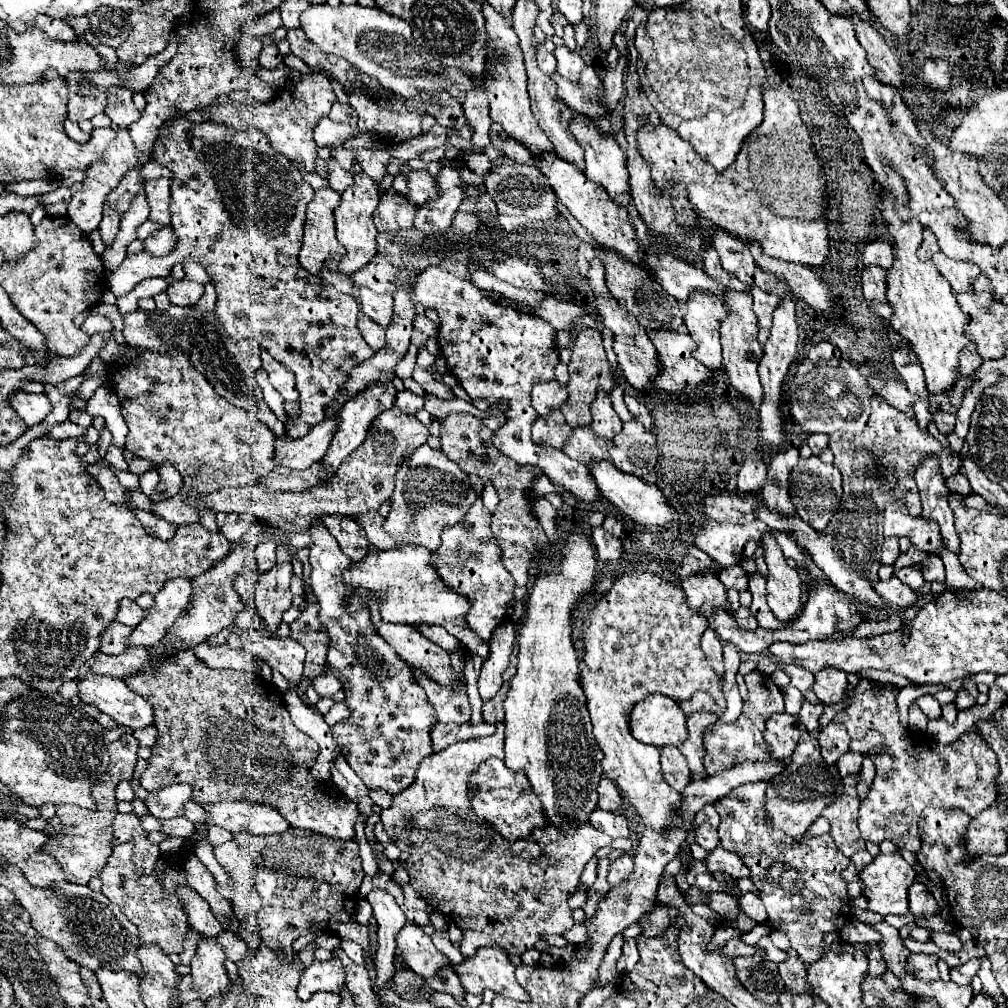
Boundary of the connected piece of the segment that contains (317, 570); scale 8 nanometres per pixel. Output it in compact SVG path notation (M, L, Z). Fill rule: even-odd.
M312 522L306 532L312 538L310 580L320 604L320 622L324 622L330 636L328 664L344 682L346 702L352 712L348 720L332 726L334 740L346 748L348 766L366 786L398 794L414 782L422 758L432 754L428 732L436 724L434 710L396 650L376 634L368 610L356 610L356 614L344 610L344 598L348 596L344 570L352 566L352 560L344 556L324 522Z

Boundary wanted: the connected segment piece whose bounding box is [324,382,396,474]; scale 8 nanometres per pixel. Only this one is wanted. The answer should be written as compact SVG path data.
M388 382L388 386L368 386L368 390L360 390L360 394L356 394L356 398L348 400L342 408L340 408L340 422L332 440L332 446L328 448L328 454L324 456L324 468L328 474L336 474L338 466L342 464L342 460L356 450L358 446L364 444L364 438L368 436L368 426L372 424L372 418L376 418L376 414L380 414L380 410L388 410L388 406L392 406L396 398L396 388L392 382Z

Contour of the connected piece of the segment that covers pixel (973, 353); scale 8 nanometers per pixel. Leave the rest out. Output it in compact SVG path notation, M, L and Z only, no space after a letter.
M970 342L970 344L964 348L964 352L960 354L960 374L962 374L962 376L970 376L982 362L984 362L984 360L980 358L980 354L978 354L978 350L976 350L976 344Z

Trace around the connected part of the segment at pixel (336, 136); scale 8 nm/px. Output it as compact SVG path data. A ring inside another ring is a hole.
M336 102L332 104L332 110L320 118L320 122L314 128L314 140L318 146L336 146L346 138L352 138L358 134L356 126L358 114L352 110L350 104Z

